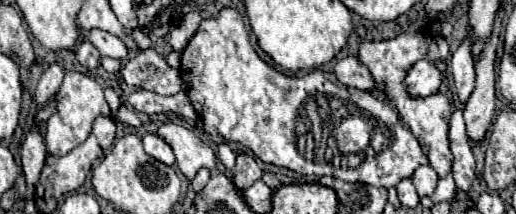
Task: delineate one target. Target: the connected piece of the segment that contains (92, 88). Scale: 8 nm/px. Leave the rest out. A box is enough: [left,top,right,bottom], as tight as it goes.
[45,71,111,155]

